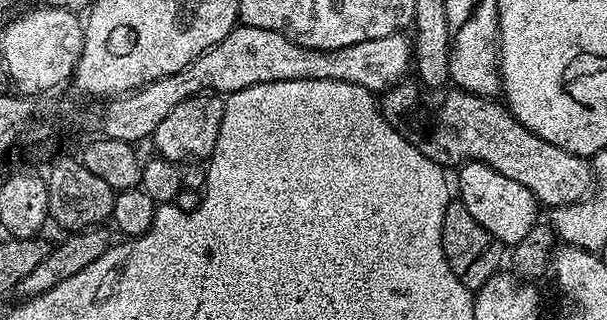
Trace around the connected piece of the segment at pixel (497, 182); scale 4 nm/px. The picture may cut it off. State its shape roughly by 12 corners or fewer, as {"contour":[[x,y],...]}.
{"contour":[[465,162],[459,202],[505,247],[538,223],[530,188]]}

